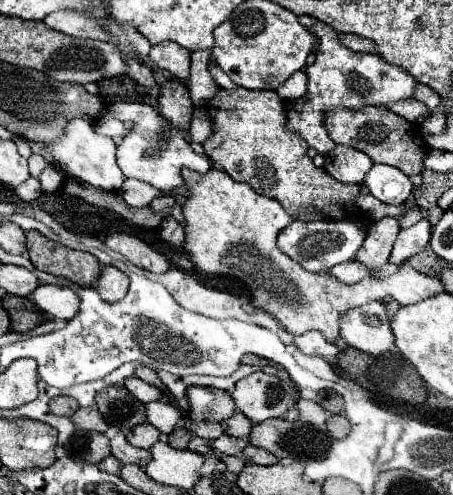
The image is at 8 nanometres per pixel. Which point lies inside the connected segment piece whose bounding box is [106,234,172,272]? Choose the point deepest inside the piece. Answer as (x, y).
(138, 252)

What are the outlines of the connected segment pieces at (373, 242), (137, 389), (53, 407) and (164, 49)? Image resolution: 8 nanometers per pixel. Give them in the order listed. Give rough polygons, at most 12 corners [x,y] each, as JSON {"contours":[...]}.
{"contours":[[[396,218],[372,222],[356,260],[380,270],[392,254]],[[126,378],[126,386],[144,404],[164,398],[160,388]],[[70,396],[50,400],[50,412],[72,416],[78,402]],[[170,40],[152,46],[156,68],[190,78],[190,52]]]}

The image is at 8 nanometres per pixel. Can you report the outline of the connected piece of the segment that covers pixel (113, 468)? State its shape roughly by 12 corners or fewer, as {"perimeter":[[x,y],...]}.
{"perimeter":[[112,454],[98,464],[108,474],[120,474],[120,460]]}

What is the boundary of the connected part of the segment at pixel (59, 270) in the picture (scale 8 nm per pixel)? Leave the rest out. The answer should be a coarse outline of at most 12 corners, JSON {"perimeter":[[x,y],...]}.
{"perimeter":[[38,230],[26,232],[32,264],[92,286],[96,256],[66,248]]}

